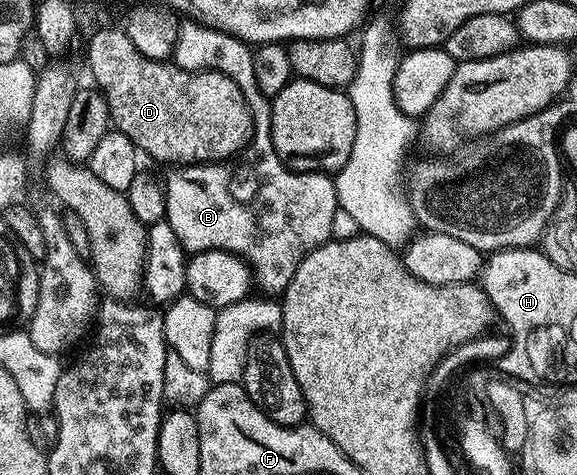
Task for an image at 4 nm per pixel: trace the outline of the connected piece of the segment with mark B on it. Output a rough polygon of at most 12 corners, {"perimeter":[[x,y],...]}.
{"perimeter":[[188,17],[174,62],[242,89],[240,157],[171,168],[185,252],[232,251],[264,293],[333,238],[336,185],[276,155],[253,48]]}

